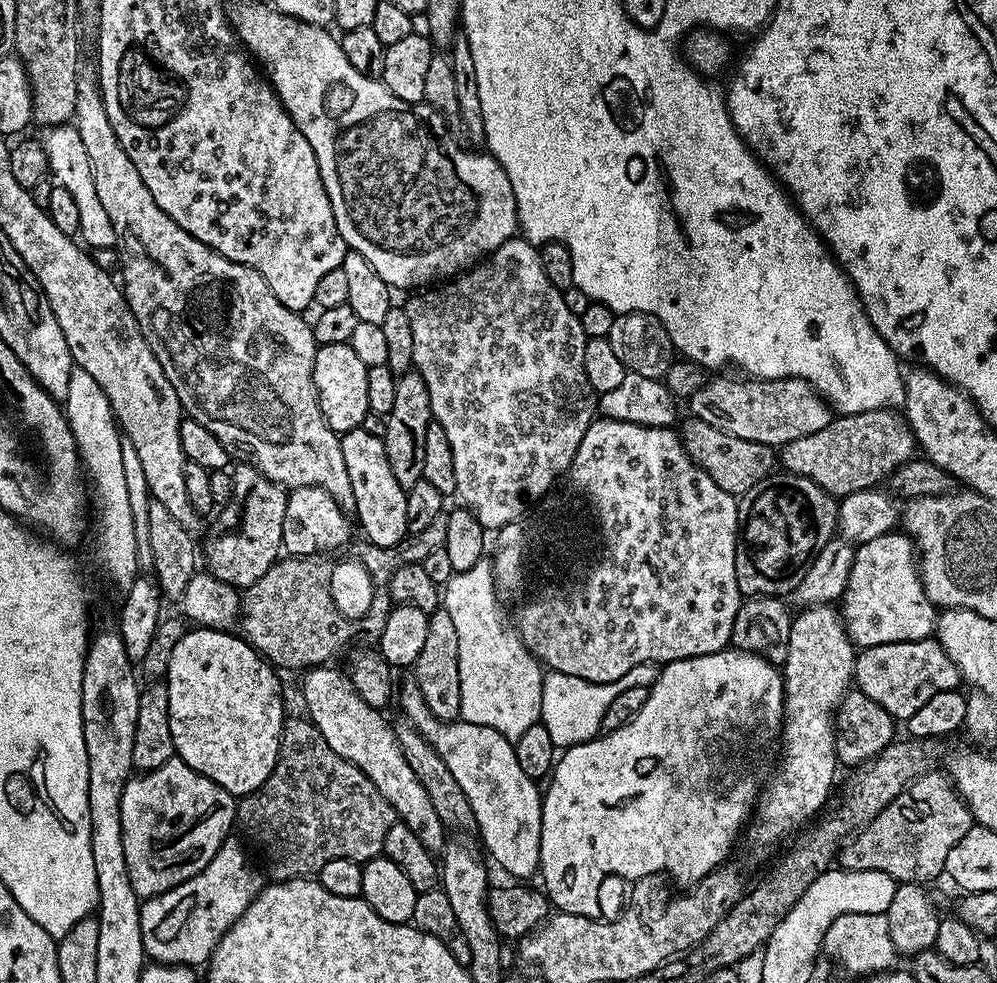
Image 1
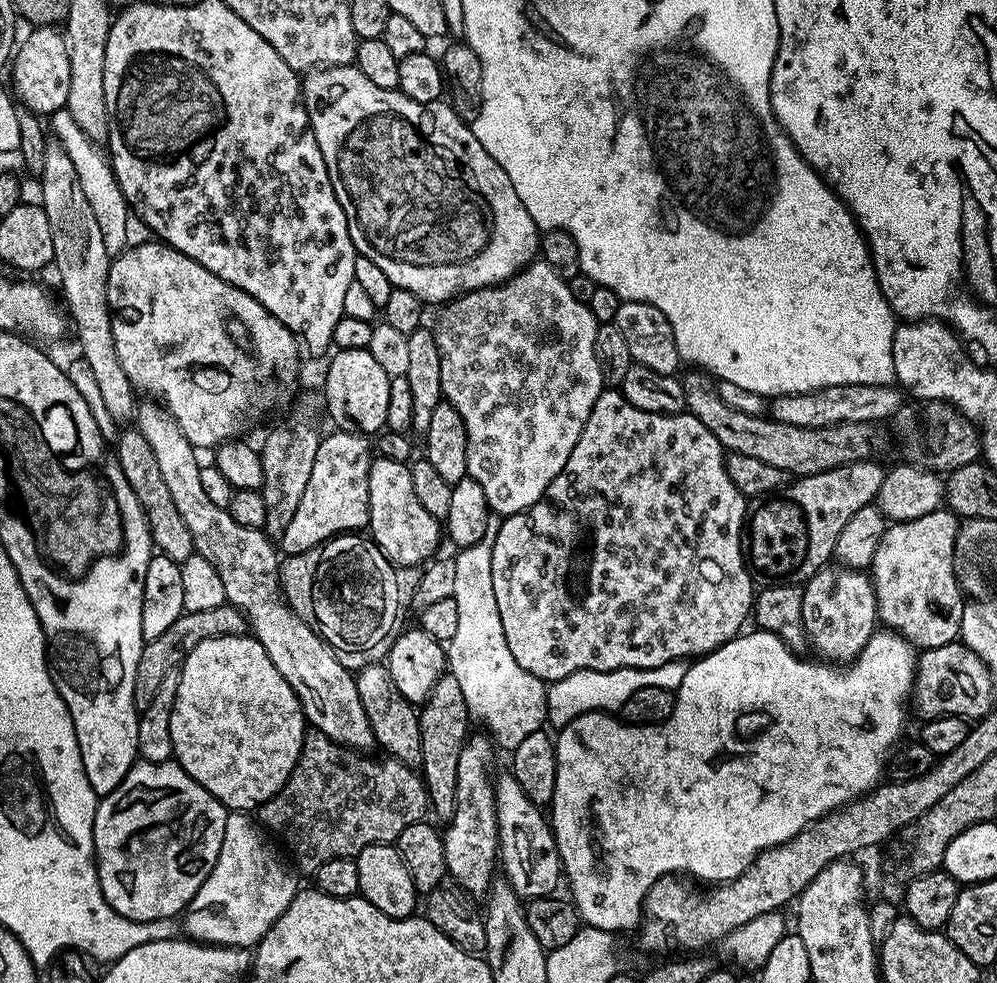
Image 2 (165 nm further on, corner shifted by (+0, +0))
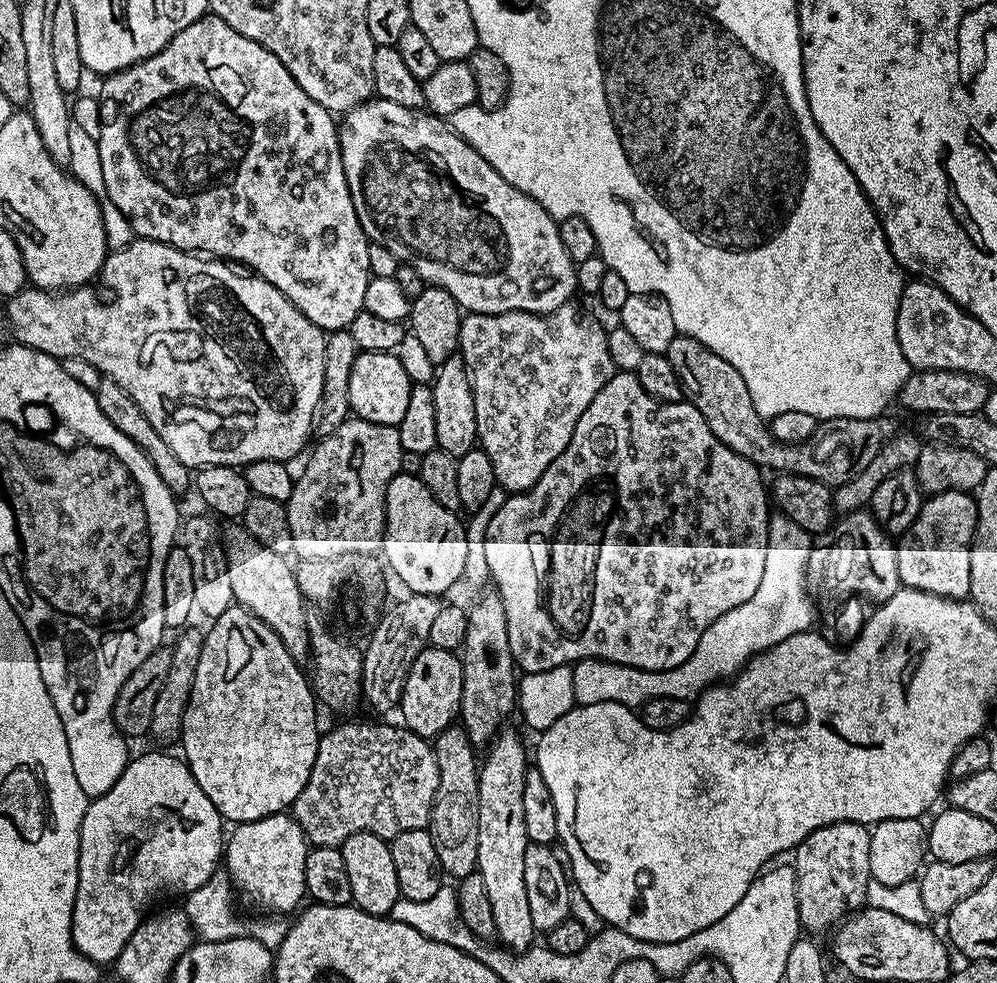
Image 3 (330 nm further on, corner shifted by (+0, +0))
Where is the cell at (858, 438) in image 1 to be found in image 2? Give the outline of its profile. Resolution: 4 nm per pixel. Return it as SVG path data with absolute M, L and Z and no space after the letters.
M936 406L933 412L924 416L920 424L920 416L916 412L901 410L894 417L896 432L900 435L900 448L904 451L903 459L928 472L947 474L958 470L958 466L975 464L981 459L980 429L967 420L960 411L951 406Z

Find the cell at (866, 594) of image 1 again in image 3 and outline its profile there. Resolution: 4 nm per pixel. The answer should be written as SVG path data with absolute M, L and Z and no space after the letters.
M953 490L950 492L937 492L931 498L925 499L920 509L920 513L918 514L918 518L914 523L912 523L910 530L904 533L896 549L898 574L900 575L901 585L905 588L917 588L920 592L932 592L935 596L943 596L945 600L967 601L969 599L968 591L970 590L970 546L976 535L976 518L976 501L967 491Z

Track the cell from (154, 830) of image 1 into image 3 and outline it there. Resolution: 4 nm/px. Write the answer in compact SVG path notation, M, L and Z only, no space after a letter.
M167 751L148 752L145 756L129 759L128 765L122 770L122 778L106 790L106 794L95 797L89 803L86 814L82 818L80 827L80 853L78 854L78 886L76 887L76 897L74 898L74 910L72 911L72 941L76 944L76 951L90 958L95 964L107 966L120 959L120 952L126 946L130 934L145 919L144 904L152 904L159 896L179 896L194 890L198 890L203 883L218 871L218 865L222 860L222 849L226 843L226 832L220 829L222 817L214 802L202 794L202 786L194 778L194 774L189 770L187 763L179 755L167 756Z

